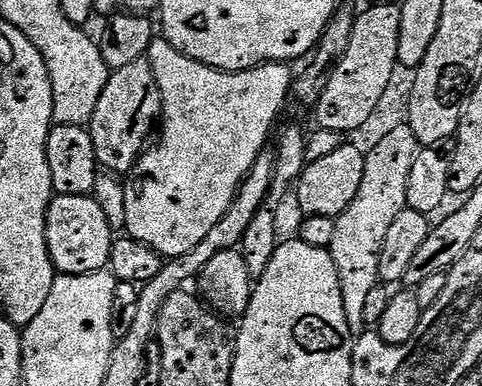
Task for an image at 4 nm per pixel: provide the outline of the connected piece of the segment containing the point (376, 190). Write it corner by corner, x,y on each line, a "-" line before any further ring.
407,124
393,126
365,155
363,184
359,184
359,196
336,218
335,236
328,252
335,260
339,276
339,288
343,292
343,312
347,312
347,324
355,336
366,333
363,320
365,301
369,293
381,282
379,276
379,252
383,252
383,240
391,229
391,223
399,212
407,209
407,176
411,176
411,164
419,143
415,132

